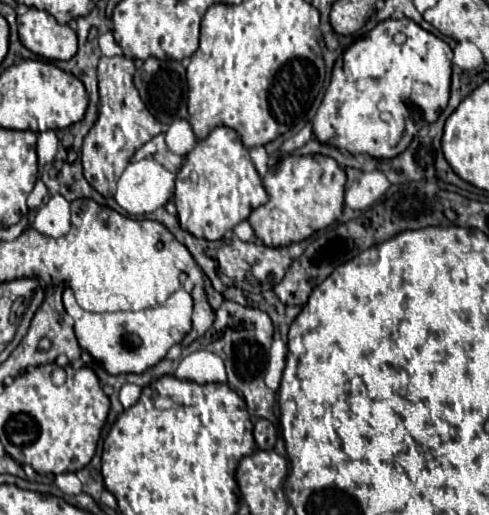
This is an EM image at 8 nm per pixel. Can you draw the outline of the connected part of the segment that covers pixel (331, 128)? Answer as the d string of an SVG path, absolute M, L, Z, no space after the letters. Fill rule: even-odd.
M389 18L377 24L369 34L351 44L343 52L343 56L335 62L331 84L313 118L313 134L321 144L343 148L351 154L363 152L379 160L397 156L401 150L405 150L405 146L421 126L433 124L445 110L451 86L451 58L453 52L447 42L423 30L409 18L403 20ZM397 32L403 32L407 36L407 40L401 46L393 42L393 36Z

